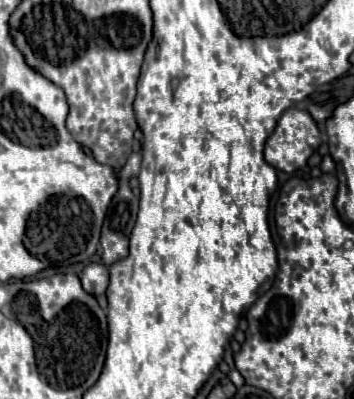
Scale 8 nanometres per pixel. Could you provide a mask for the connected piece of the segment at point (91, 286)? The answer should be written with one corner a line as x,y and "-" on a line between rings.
101,262
87,264
85,270
81,272
81,284
93,296
105,294
107,286
109,286
109,268
105,264
101,264

